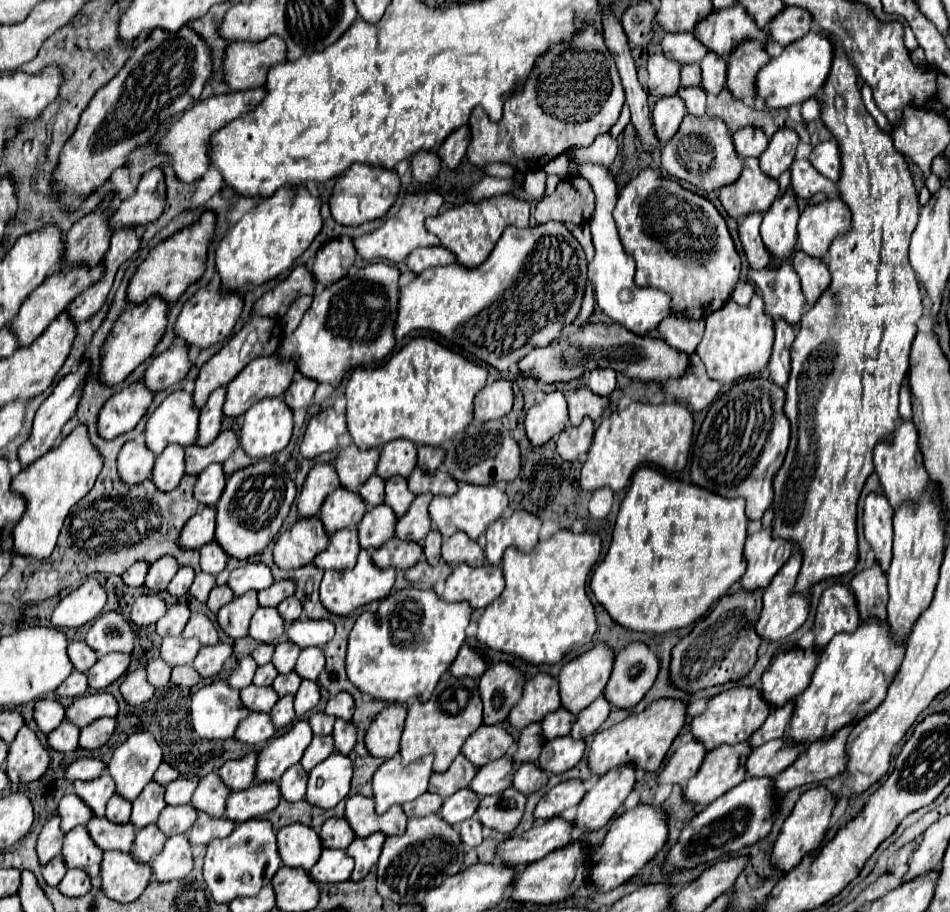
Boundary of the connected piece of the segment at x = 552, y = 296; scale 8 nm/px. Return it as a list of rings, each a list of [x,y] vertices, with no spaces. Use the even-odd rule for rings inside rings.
[[[549,221],[527,229],[507,227],[489,259],[479,267],[465,269],[453,263],[445,267],[425,269],[407,287],[401,287],[395,339],[401,341],[407,333],[415,329],[427,329],[451,341],[455,347],[477,357],[479,361],[485,361],[499,371],[507,371],[533,347],[545,347],[549,339],[555,339],[559,335],[561,327],[575,321],[585,293],[585,271],[585,253],[563,223]]]

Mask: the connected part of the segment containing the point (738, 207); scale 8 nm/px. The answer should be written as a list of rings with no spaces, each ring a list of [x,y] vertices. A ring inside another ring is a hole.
[[[745,159],[741,177],[719,189],[719,201],[729,217],[743,217],[749,213],[765,213],[777,199],[779,185],[769,179],[761,169],[757,159]]]

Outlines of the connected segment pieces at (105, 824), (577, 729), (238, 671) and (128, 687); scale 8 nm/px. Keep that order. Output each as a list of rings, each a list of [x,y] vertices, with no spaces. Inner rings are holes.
[[[105,817],[101,819],[91,819],[87,823],[87,831],[93,839],[93,843],[101,849],[101,851],[123,851],[129,853],[129,847],[133,845],[133,835],[135,835],[135,827],[131,823],[127,825],[113,825],[109,823]]]
[[[601,695],[585,711],[581,711],[577,715],[577,721],[573,723],[573,729],[571,729],[571,737],[585,739],[585,737],[593,735],[603,725],[603,721],[607,719],[609,713],[611,713],[611,705],[605,703],[605,697]]]
[[[243,657],[241,661],[239,661],[239,665],[231,671],[231,675],[229,675],[229,687],[231,689],[237,689],[237,691],[241,691],[243,687],[247,687],[247,685],[251,685],[251,679],[253,679],[253,675],[255,675],[255,669],[257,669],[257,665],[253,663],[253,657]]]
[[[137,669],[131,671],[125,681],[121,683],[121,695],[125,699],[127,705],[131,707],[139,707],[141,703],[149,701],[155,693],[155,687],[149,687],[147,679],[145,679],[145,669]]]

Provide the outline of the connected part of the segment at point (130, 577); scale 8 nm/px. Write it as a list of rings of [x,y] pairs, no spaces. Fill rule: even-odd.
[[[133,563],[133,567],[129,567],[129,569],[121,575],[121,579],[123,579],[123,583],[129,585],[129,587],[141,587],[143,581],[145,581],[147,569],[149,569],[147,563]]]

